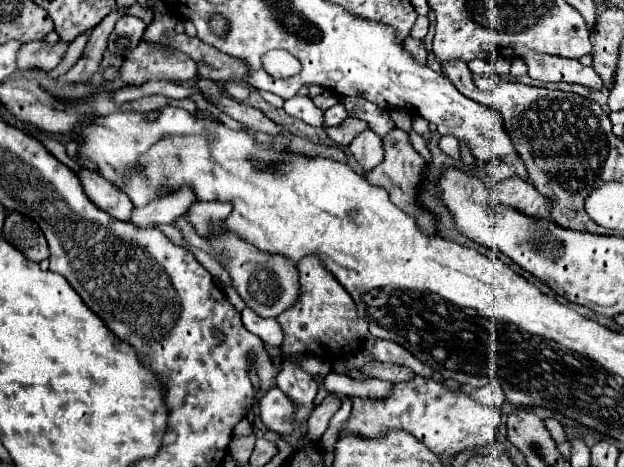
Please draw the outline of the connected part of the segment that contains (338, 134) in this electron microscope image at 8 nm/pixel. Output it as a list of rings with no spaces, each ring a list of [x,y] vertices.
[[[347,117],[341,125],[329,127],[329,129],[327,129],[327,135],[329,135],[331,141],[335,141],[337,145],[347,147],[347,145],[349,145],[361,131],[365,131],[365,129],[369,129],[369,125],[367,125],[365,121],[355,119],[355,117]]]

